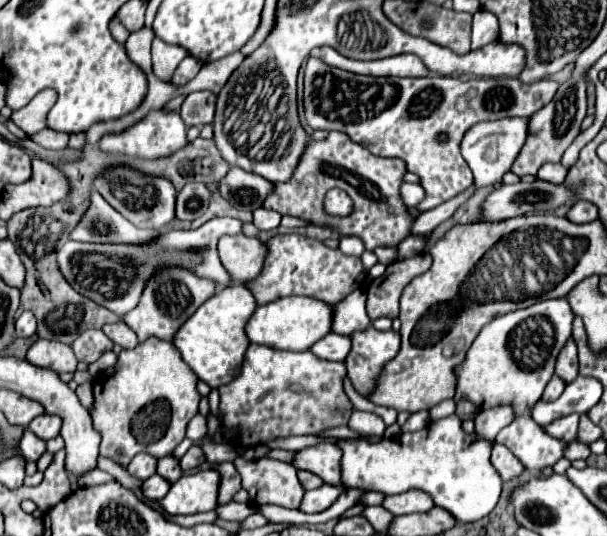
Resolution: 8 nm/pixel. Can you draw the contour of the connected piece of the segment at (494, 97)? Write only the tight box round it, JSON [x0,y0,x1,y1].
[304,58,558,212]

